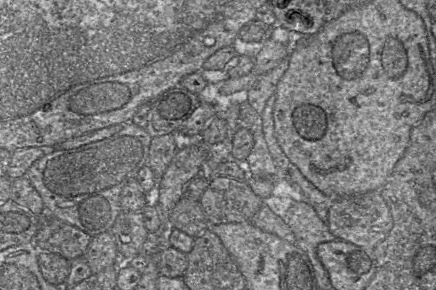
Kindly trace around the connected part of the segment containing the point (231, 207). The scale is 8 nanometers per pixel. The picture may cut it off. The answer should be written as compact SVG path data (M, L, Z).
M215 176L199 203L210 226L252 222L263 205L246 181Z

